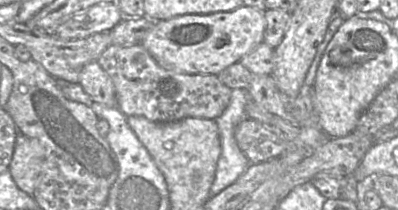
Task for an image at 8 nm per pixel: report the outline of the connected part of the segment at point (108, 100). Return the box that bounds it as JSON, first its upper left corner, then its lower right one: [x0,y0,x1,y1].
[79,61,116,107]

